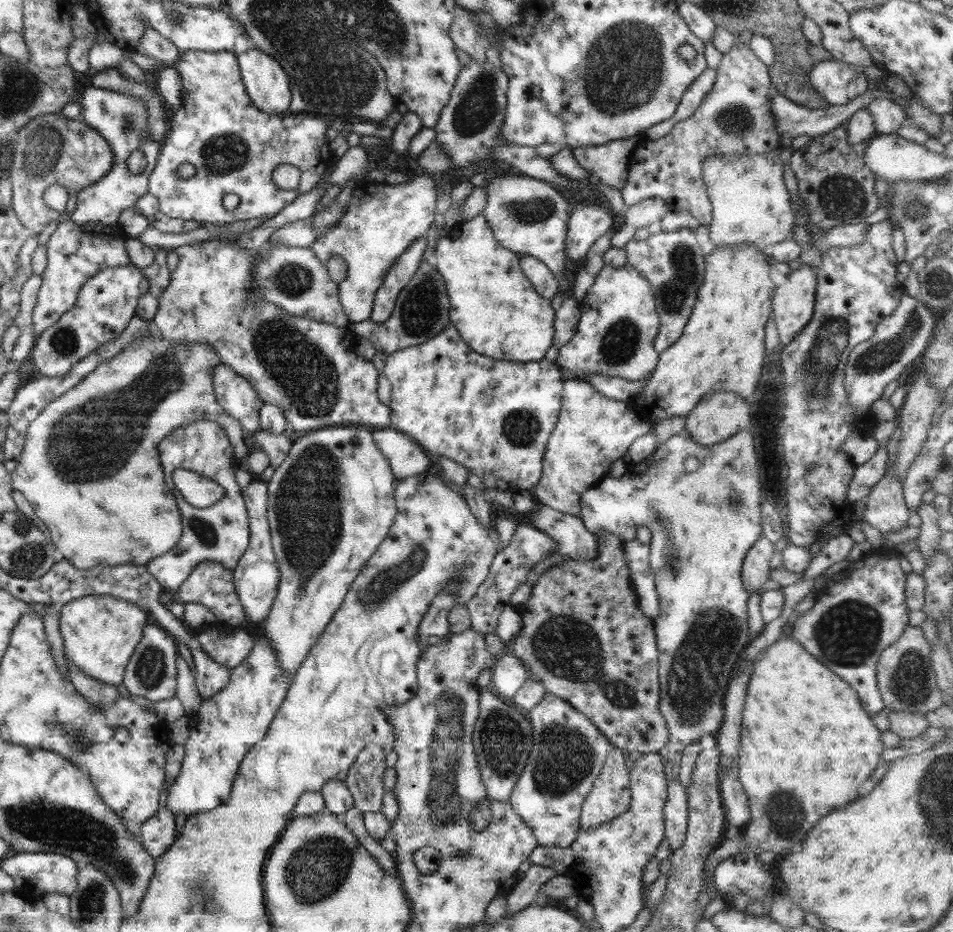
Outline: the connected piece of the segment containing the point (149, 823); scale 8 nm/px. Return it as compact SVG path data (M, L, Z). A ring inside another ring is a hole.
M162 806L147 821L142 823L142 843L146 852L156 859L168 852L168 847L176 840L175 814Z

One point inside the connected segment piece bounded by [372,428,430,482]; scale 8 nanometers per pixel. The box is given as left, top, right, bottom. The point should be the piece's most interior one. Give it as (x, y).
(406, 457)

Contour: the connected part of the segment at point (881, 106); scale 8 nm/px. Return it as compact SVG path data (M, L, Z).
M886 97L876 98L868 104L868 111L874 117L874 127L877 134L895 133L900 126L909 122L906 110L903 110L895 101Z

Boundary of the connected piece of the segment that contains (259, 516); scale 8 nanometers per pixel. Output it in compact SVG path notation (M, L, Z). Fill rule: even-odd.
M252 481L241 490L248 511L249 545L232 571L235 590L242 602L246 619L252 623L262 623L270 613L277 596L280 583L280 571L271 545L271 532L267 519L267 483Z

